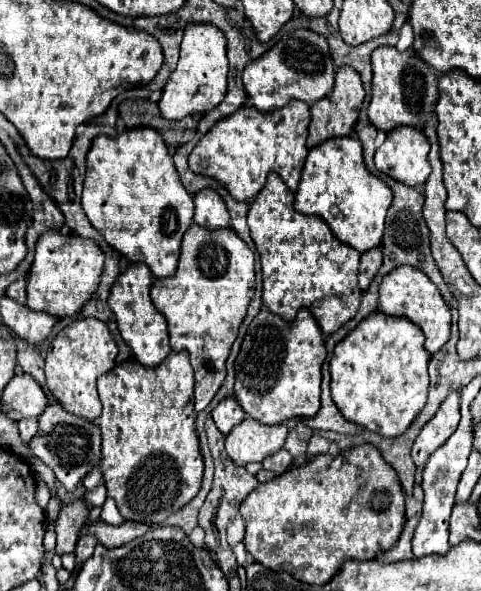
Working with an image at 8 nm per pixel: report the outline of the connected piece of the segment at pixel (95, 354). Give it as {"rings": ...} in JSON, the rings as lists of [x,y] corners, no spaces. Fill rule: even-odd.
{"rings":[[[78,319],[56,335],[46,351],[46,385],[62,409],[76,417],[96,421],[102,413],[96,379],[116,367],[116,355],[118,347],[110,337],[110,331],[98,319]]]}

